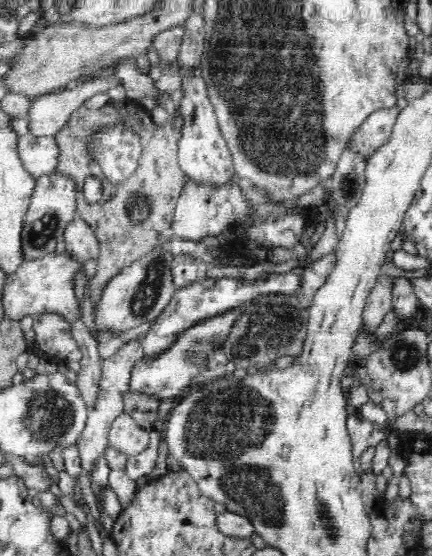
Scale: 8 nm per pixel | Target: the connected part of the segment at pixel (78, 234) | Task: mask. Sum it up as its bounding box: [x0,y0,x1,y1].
[64,216,99,263]

